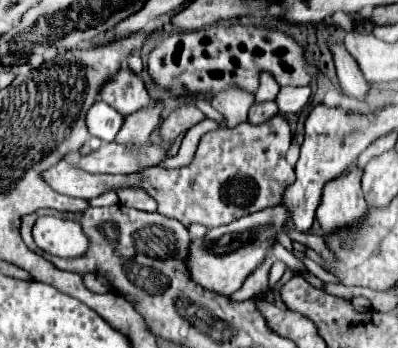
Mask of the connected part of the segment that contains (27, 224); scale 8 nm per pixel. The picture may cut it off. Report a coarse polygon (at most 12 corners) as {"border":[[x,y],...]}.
{"border":[[46,209],[20,219],[20,235],[34,253],[42,255],[32,239],[34,221],[46,215]]}

